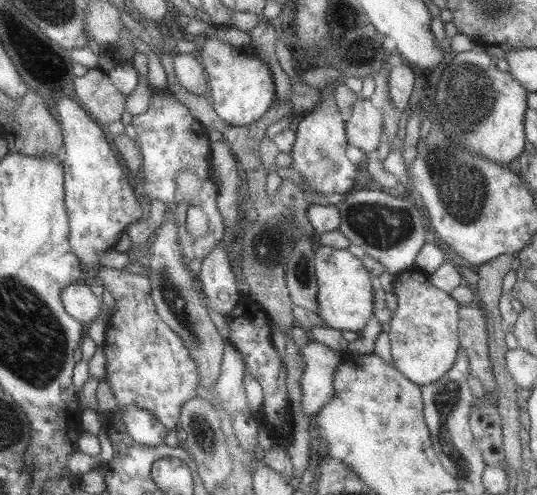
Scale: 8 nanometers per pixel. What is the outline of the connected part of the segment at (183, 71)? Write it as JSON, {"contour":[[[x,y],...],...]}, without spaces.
{"contour":[[[172,53],[173,70],[180,86],[190,94],[205,96],[205,93],[203,93],[203,90],[207,88],[205,72],[195,62],[195,57],[192,54]]]}

